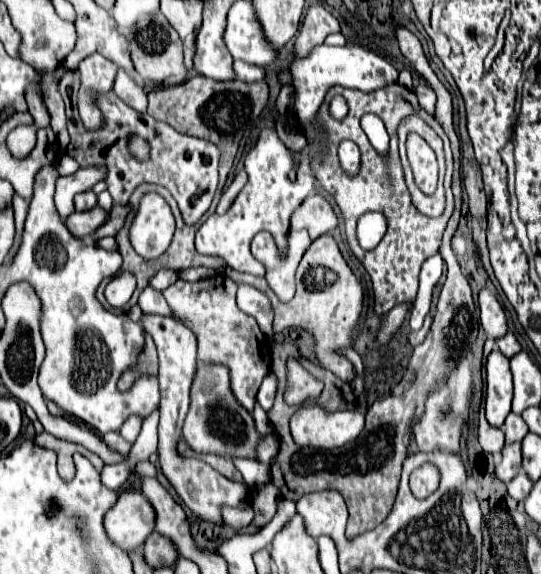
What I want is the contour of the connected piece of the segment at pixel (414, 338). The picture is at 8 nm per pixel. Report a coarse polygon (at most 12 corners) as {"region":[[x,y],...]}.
{"region":[[427,316],[419,332],[409,332],[411,346],[419,346],[429,334],[433,316]]}

